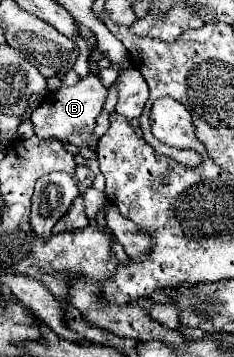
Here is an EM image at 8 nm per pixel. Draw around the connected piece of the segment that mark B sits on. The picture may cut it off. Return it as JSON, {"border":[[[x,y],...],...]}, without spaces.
{"border":[[[89,73],[73,87],[61,87],[57,91],[51,91],[43,97],[41,107],[31,115],[31,121],[35,125],[35,135],[41,139],[59,139],[73,143],[77,147],[89,145],[93,137],[95,119],[103,109],[103,103],[107,99],[107,87],[103,85],[99,73]]]}

